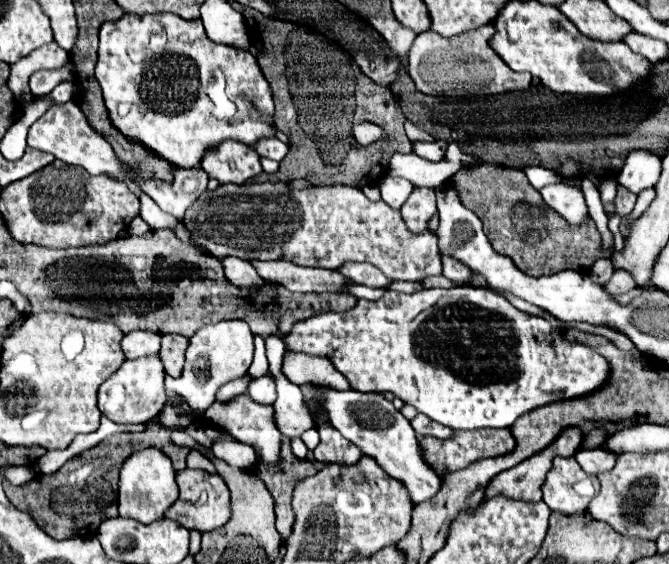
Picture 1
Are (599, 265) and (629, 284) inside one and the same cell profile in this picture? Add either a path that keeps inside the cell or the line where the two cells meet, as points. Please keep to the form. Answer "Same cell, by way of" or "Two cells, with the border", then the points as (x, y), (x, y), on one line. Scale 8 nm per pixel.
Two cells, with the border (603, 286), (611, 279), (615, 269)

